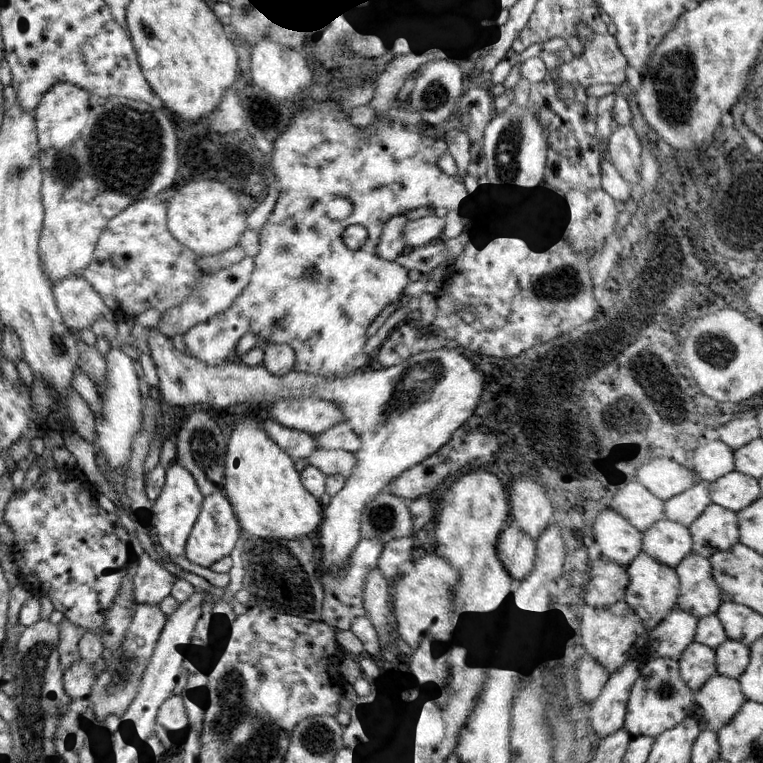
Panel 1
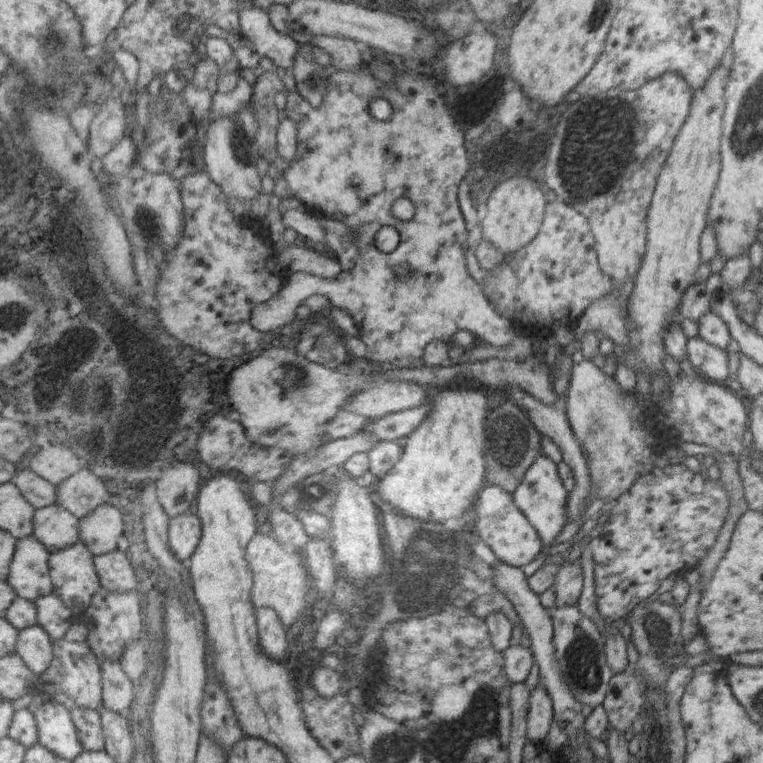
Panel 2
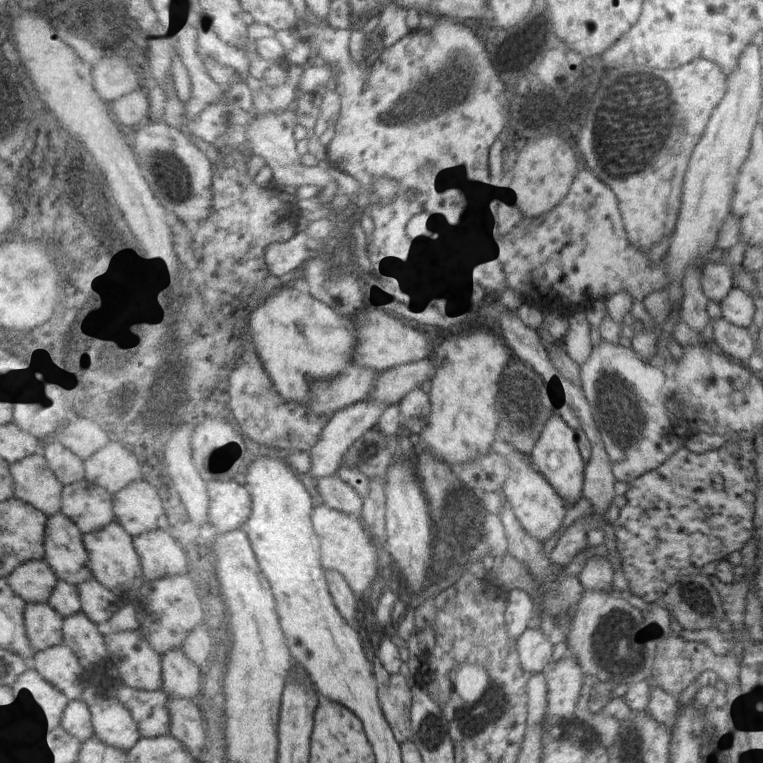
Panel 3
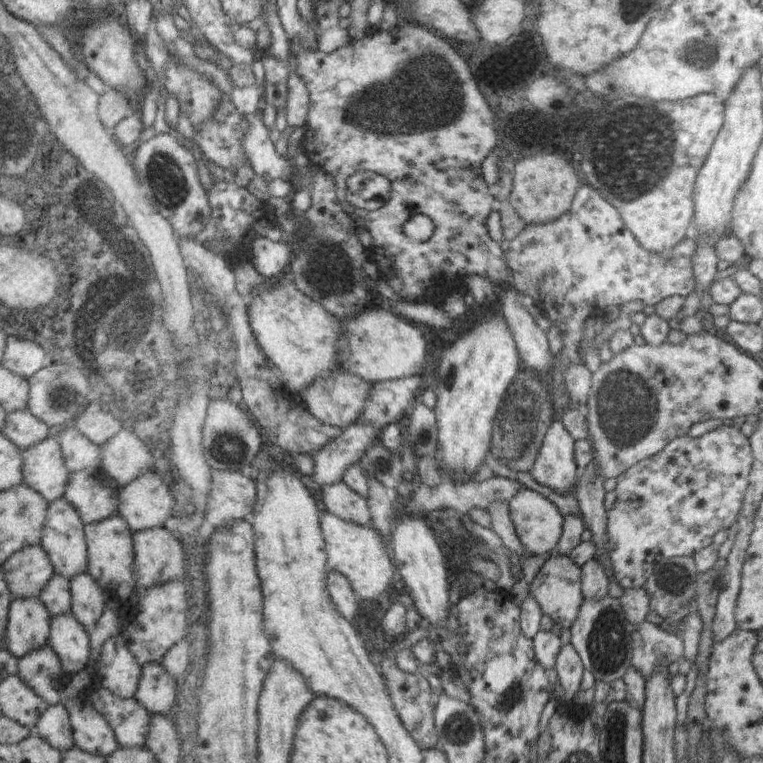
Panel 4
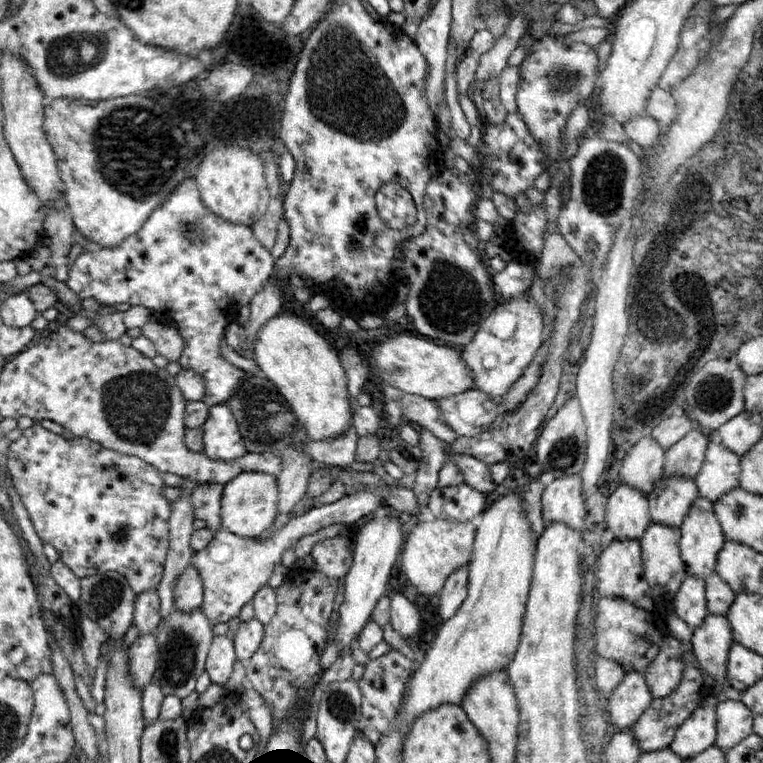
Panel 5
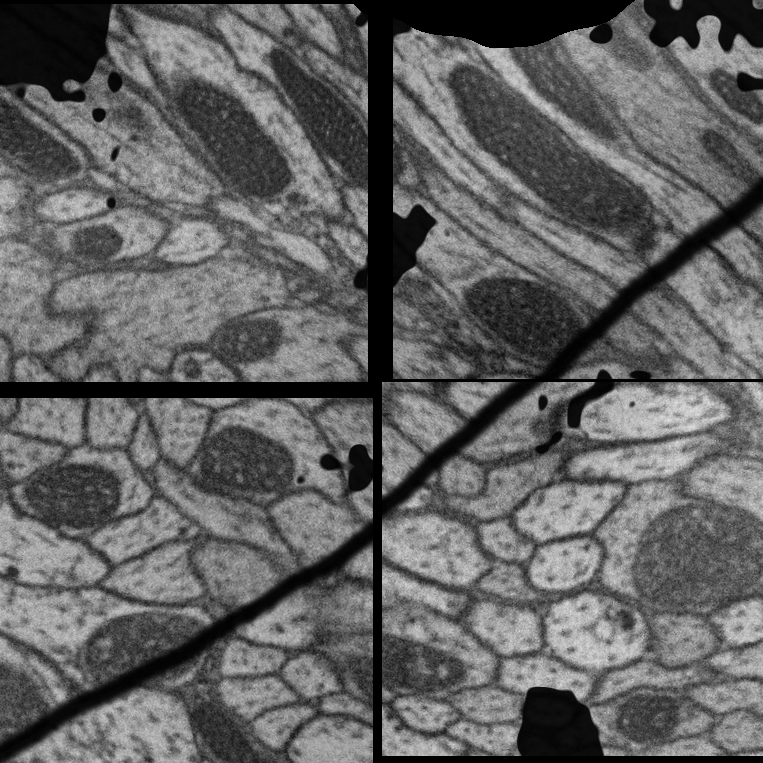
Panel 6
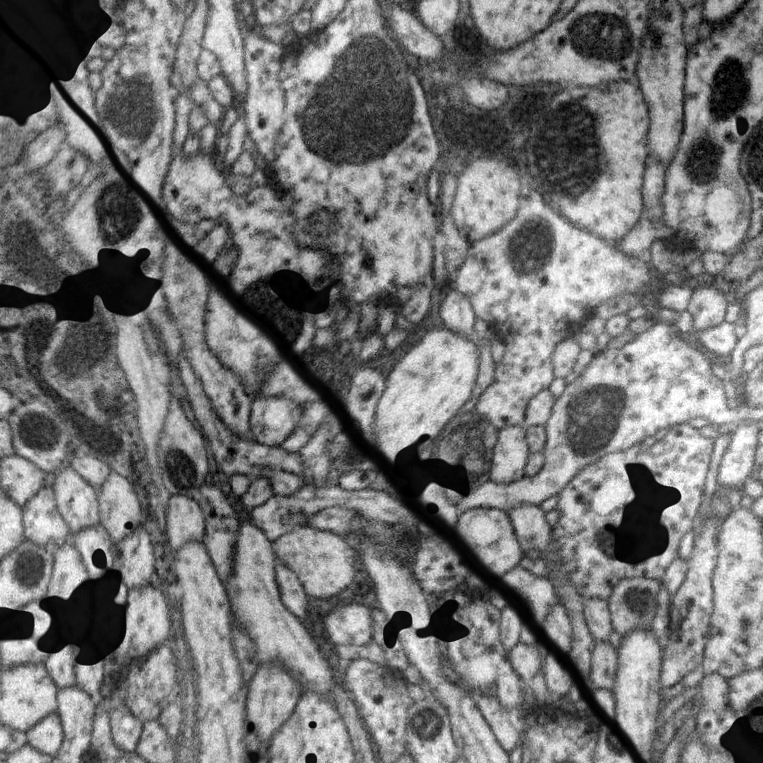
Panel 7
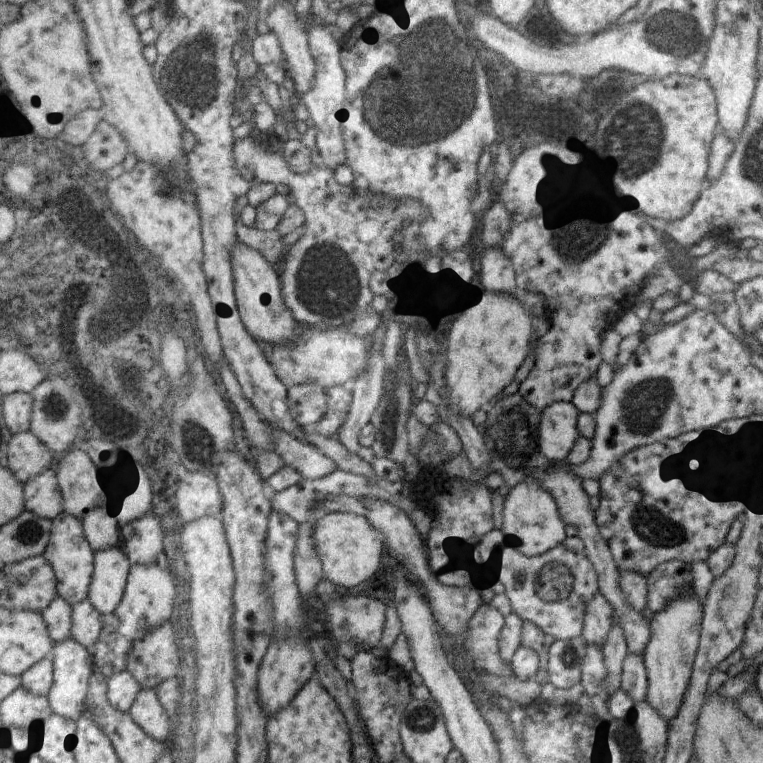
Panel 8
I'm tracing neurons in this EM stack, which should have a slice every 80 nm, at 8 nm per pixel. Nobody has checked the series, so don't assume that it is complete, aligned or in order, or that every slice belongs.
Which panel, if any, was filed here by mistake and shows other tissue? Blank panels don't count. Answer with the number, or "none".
6

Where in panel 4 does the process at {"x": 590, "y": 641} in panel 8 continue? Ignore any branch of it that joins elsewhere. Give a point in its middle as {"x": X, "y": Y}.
{"x": 595, "y": 583}

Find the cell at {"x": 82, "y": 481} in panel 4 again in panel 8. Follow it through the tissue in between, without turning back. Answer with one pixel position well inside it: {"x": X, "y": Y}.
{"x": 100, "y": 526}

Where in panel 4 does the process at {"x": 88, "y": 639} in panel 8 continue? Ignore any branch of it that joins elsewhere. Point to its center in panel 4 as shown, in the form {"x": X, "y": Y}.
{"x": 88, "y": 602}

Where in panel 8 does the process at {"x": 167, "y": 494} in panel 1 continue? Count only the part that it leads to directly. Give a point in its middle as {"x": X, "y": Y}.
{"x": 559, "y": 426}

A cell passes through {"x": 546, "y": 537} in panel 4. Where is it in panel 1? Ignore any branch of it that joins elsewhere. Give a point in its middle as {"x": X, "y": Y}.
{"x": 216, "y": 532}

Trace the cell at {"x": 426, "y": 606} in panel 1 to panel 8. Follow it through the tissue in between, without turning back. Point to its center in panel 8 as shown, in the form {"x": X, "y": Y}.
{"x": 350, "y": 551}

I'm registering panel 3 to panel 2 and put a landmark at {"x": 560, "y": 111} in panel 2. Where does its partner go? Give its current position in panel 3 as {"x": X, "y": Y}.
{"x": 597, "y": 75}

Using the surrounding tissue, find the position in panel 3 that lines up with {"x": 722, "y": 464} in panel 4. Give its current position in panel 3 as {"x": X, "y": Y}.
{"x": 725, "y": 483}

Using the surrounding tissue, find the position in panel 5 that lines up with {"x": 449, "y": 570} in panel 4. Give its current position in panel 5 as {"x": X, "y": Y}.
{"x": 348, "y": 546}

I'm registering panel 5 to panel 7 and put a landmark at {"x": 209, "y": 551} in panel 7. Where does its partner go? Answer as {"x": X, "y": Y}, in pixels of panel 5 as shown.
{"x": 545, "y": 531}

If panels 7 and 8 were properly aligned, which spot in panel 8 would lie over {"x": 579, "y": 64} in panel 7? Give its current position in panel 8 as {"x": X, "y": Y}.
{"x": 654, "y": 60}

